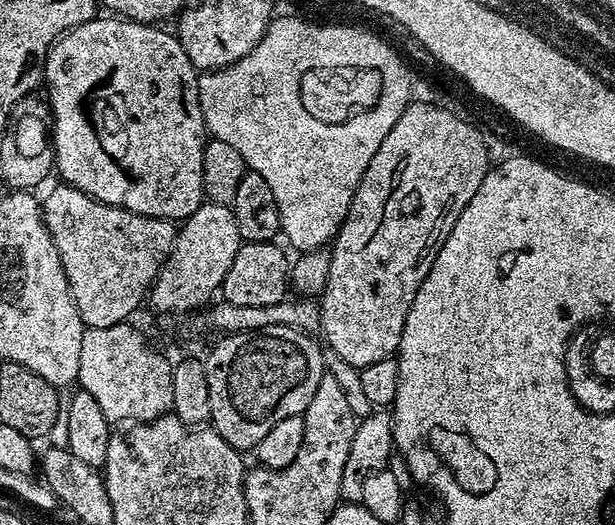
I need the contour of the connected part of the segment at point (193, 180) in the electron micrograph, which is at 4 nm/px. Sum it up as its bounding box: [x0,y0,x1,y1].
[43,16,205,220]

